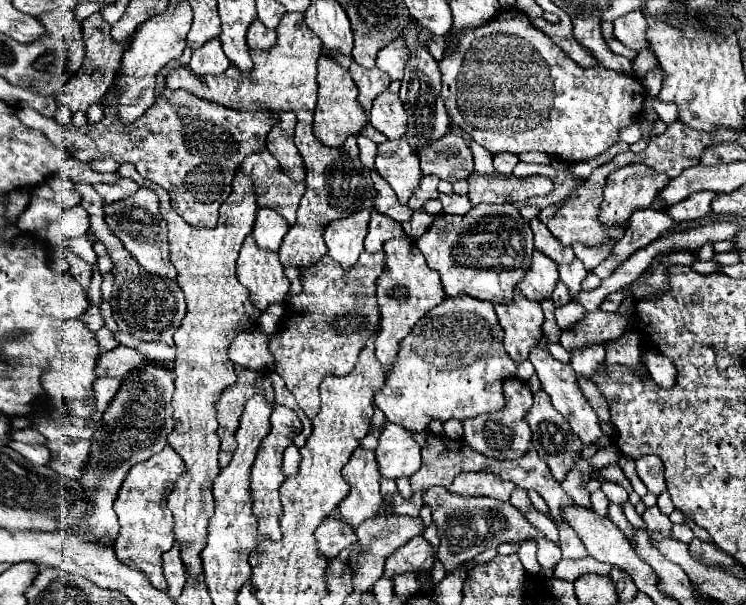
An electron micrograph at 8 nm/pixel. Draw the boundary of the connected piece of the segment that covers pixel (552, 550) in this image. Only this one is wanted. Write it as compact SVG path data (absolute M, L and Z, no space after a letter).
M439 487L439 493L435 497L423 495L423 501L433 511L433 523L439 531L437 535L441 541L437 559L443 563L447 573L455 571L459 567L459 563L473 559L475 555L483 553L485 549L497 547L505 541L523 541L525 537L533 537L537 541L537 545L541 549L537 553L537 559L543 569L553 569L561 561L561 549L555 543L547 543L511 503L495 501L491 497L461 497L443 487Z

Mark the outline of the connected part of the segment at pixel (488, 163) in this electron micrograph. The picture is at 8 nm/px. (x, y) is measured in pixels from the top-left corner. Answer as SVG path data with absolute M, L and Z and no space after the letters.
M471 143L469 145L471 151L473 151L473 159L475 159L475 171L477 173L495 173L493 169L493 155L485 151L485 147L477 145L477 143Z

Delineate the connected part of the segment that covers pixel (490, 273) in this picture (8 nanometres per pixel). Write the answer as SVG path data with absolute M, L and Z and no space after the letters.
M513 203L477 205L465 215L435 215L431 227L415 239L427 265L441 275L447 297L471 295L491 303L511 303L513 289L527 273L533 255L533 231Z

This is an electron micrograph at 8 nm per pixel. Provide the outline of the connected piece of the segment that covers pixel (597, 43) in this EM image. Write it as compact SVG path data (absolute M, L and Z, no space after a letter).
M571 17L575 41L585 47L601 67L631 73L631 61L615 55L601 37L601 21L597 17Z

